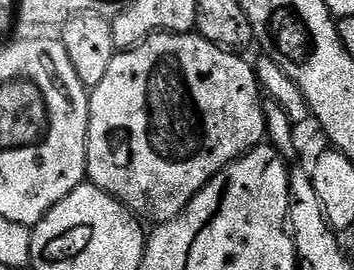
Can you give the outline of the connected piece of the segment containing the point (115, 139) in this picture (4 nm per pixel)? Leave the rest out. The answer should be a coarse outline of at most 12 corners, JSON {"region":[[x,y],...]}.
{"region":[[151,35],[90,92],[87,179],[151,225],[267,139],[255,68]]}

